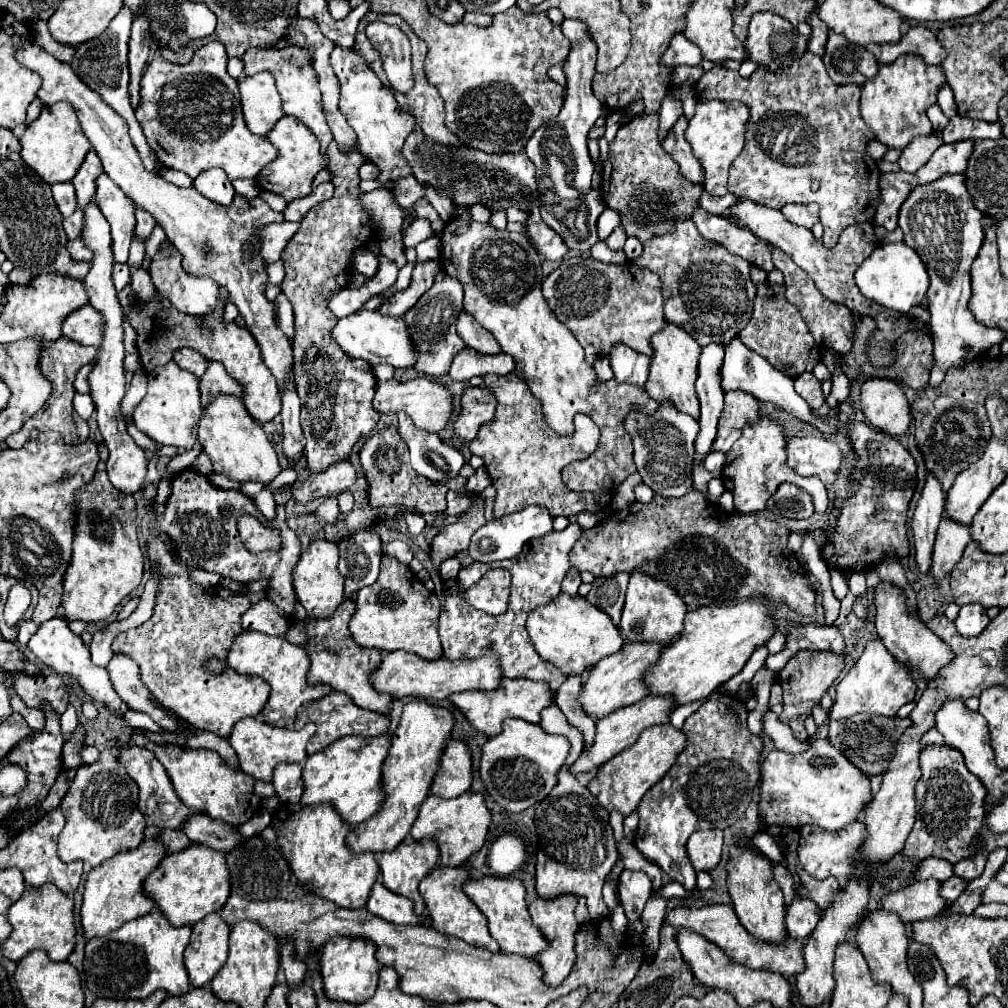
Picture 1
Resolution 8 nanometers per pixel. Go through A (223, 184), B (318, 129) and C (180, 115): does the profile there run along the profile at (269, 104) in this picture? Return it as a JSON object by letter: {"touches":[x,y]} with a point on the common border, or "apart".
{"A":"apart","B":{"touches":[275,85]},"C":{"touches":[243,114]}}

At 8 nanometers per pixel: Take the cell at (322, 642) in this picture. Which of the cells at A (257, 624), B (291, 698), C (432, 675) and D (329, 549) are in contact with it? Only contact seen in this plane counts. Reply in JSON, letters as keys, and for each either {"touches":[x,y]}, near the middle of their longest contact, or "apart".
{"A":{"touches":[288,626]},"B":{"touches":[308,665]},"C":{"touches":[373,686]},"D":{"touches":[318,618]}}

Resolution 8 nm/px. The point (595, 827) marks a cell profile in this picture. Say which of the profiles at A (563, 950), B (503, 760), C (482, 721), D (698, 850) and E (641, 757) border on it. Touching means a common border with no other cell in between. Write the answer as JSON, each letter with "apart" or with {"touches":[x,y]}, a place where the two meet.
{"A":{"touches":[556,897]},"B":{"touches":[564,761]},"C":{"touches":[543,710]},"D":"apart","E":{"touches":[596,800]}}

